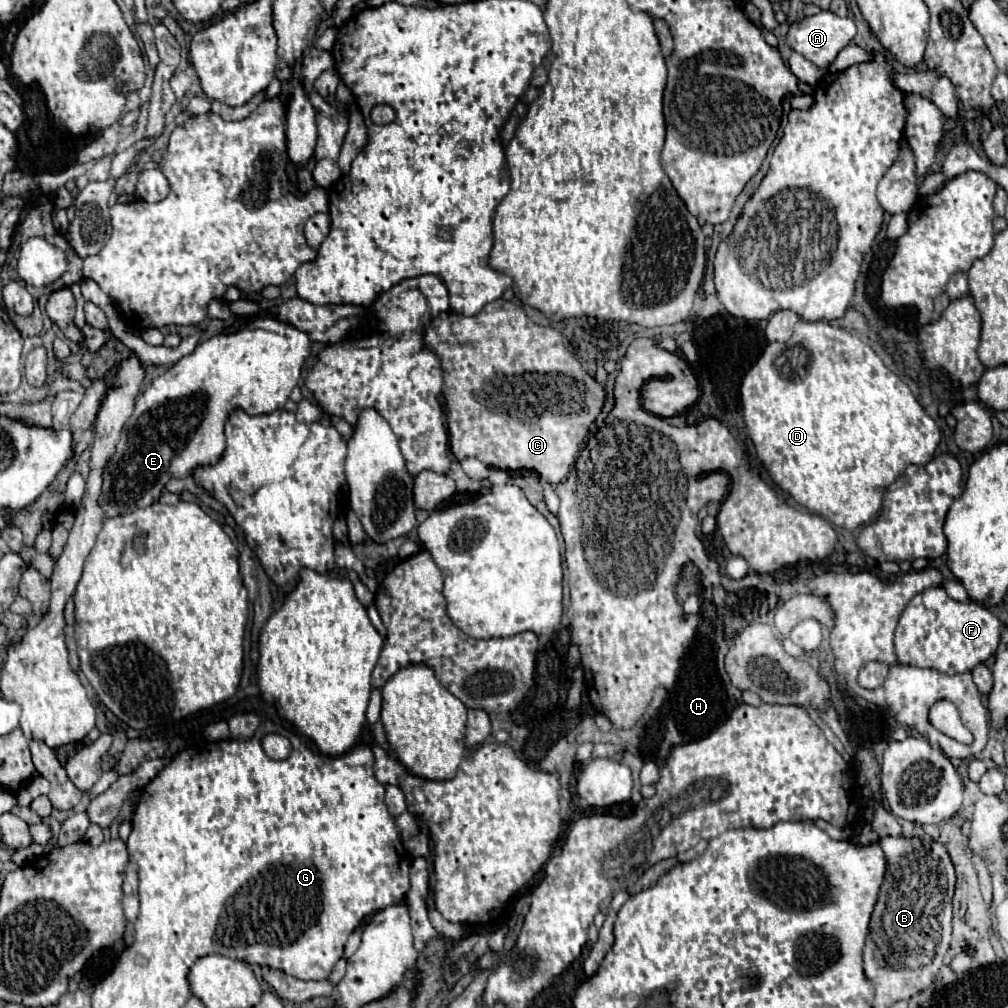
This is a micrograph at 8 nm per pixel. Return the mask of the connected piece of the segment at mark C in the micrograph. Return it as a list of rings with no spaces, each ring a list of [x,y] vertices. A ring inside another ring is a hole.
[[[496,299],[472,317],[454,311],[440,313],[428,327],[424,343],[442,361],[450,449],[458,461],[476,457],[502,471],[538,471],[552,485],[566,479],[582,443],[588,439],[590,425],[602,411],[606,389],[564,349],[562,335],[556,329],[534,325],[518,303]]]

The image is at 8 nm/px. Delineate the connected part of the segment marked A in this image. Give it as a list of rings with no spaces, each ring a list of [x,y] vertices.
[[[820,11],[818,15],[790,23],[786,43],[820,69],[826,69],[854,35],[856,25],[852,19],[838,17],[832,11]]]

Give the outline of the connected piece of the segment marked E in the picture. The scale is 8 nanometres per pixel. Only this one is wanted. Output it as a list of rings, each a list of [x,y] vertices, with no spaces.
[[[270,315],[254,319],[252,323],[248,323],[246,327],[242,327],[242,329],[236,331],[236,333],[228,333],[228,335],[220,333],[220,335],[214,335],[214,337],[210,337],[210,339],[198,343],[196,349],[194,349],[190,355],[182,357],[172,369],[168,369],[164,375],[156,377],[156,379],[152,381],[152,385],[148,385],[146,391],[138,397],[136,409],[134,409],[132,417],[124,423],[124,427],[122,427],[122,431],[120,431],[120,441],[116,443],[116,453],[108,459],[108,463],[106,463],[106,467],[104,467],[104,483],[102,483],[102,493],[100,493],[100,497],[98,497],[98,505],[102,507],[104,515],[106,515],[106,517],[118,517],[118,515],[132,513],[132,511],[136,511],[136,509],[140,509],[140,507],[148,507],[148,505],[152,505],[152,503],[158,501],[158,497],[160,497],[162,489],[166,487],[166,481],[168,481],[168,479],[172,479],[172,477],[176,477],[176,479],[186,479],[186,477],[192,475],[194,469],[198,469],[198,467],[202,467],[202,465],[216,465],[216,463],[220,461],[224,449],[226,449],[224,425],[226,425],[230,413],[232,413],[234,409],[242,409],[242,411],[246,411],[248,415],[262,415],[262,413],[272,413],[272,411],[276,411],[276,409],[282,409],[284,403],[286,403],[288,397],[290,397],[290,391],[296,387],[296,383],[298,383],[298,379],[300,379],[300,371],[302,371],[302,365],[304,365],[304,361],[306,361],[308,355],[310,355],[310,339],[306,337],[306,333],[298,333],[298,329],[290,329],[290,325],[280,323],[276,317],[270,317]]]

